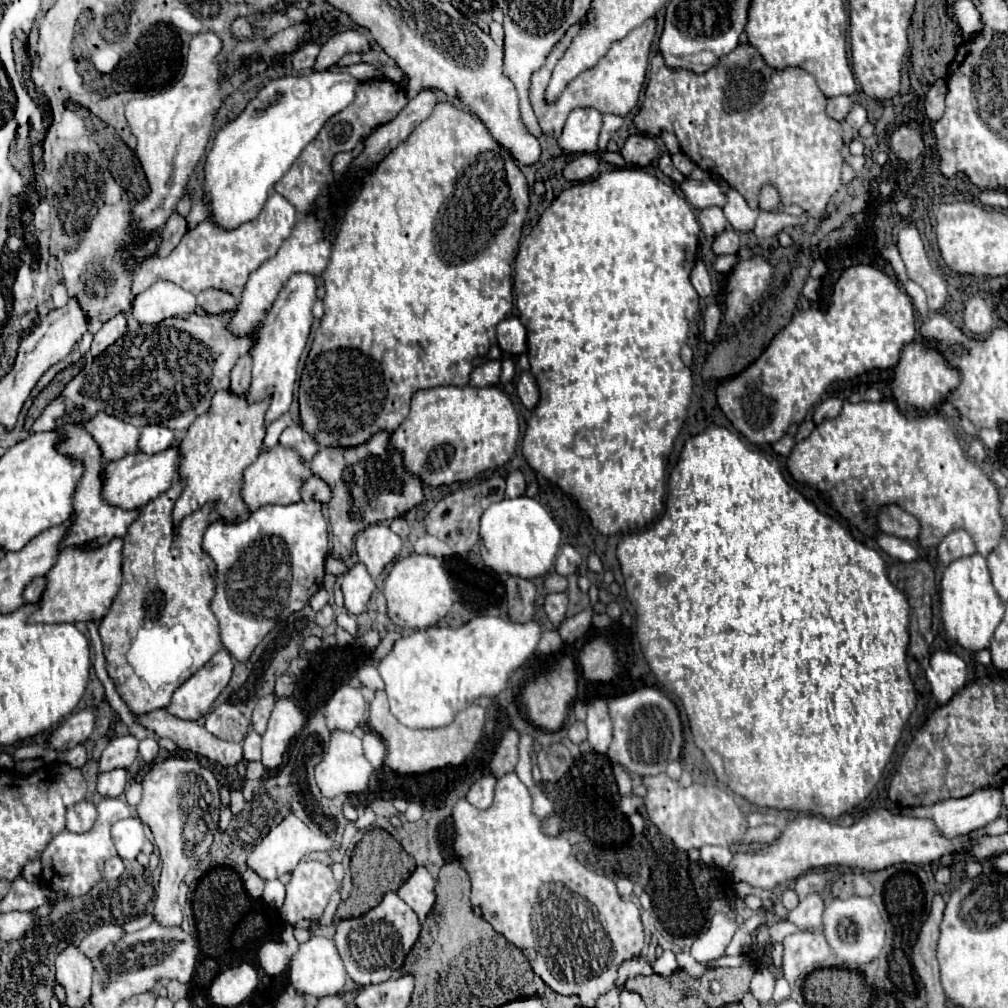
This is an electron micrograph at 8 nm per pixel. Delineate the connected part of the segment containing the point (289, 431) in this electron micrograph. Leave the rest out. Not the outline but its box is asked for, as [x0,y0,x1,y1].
[280,424,318,462]

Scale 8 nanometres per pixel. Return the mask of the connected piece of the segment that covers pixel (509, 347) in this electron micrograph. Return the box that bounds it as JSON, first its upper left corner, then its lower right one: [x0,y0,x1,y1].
[496,316,526,356]

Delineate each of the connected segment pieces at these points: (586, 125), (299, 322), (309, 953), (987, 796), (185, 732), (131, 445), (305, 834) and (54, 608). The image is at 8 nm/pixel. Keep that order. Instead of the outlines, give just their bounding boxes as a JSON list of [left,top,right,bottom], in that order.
[[558,108,633,168],[248,274,316,426],[290,934,346,998],[902,788,1002,836],[136,708,244,766],[86,412,140,462],[248,813,320,880],[30,538,122,622]]

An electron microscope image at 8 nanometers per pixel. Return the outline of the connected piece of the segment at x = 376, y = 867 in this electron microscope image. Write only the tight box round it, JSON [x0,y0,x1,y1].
[336,828,416,920]

